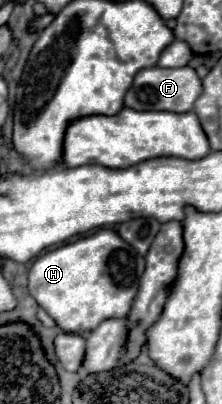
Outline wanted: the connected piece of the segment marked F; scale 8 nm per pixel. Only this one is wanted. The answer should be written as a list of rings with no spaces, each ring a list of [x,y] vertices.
[[[190,66],[184,68],[144,68],[136,74],[124,104],[132,110],[168,110],[168,112],[188,112],[192,110],[196,98],[202,92],[202,82],[196,76],[196,70]]]

